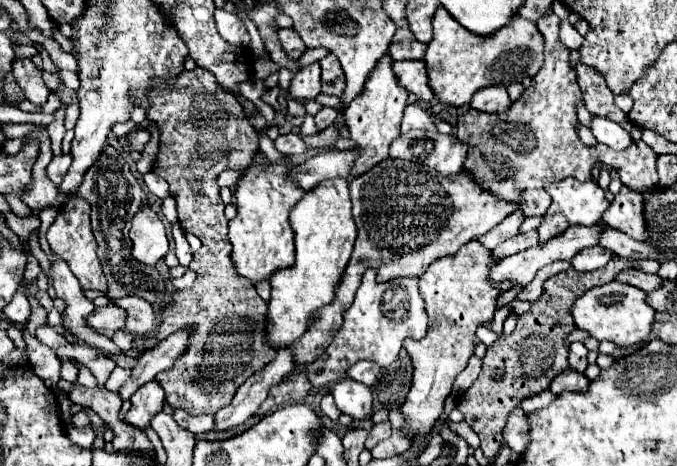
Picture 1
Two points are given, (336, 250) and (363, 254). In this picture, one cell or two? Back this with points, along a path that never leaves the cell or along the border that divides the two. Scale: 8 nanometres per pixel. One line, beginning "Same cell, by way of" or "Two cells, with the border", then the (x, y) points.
Two cells, with the border (328, 304), (331, 304), (335, 298), (335, 289), (339, 287), (344, 270), (347, 269), (357, 238), (357, 226), (353, 217), (351, 198)

